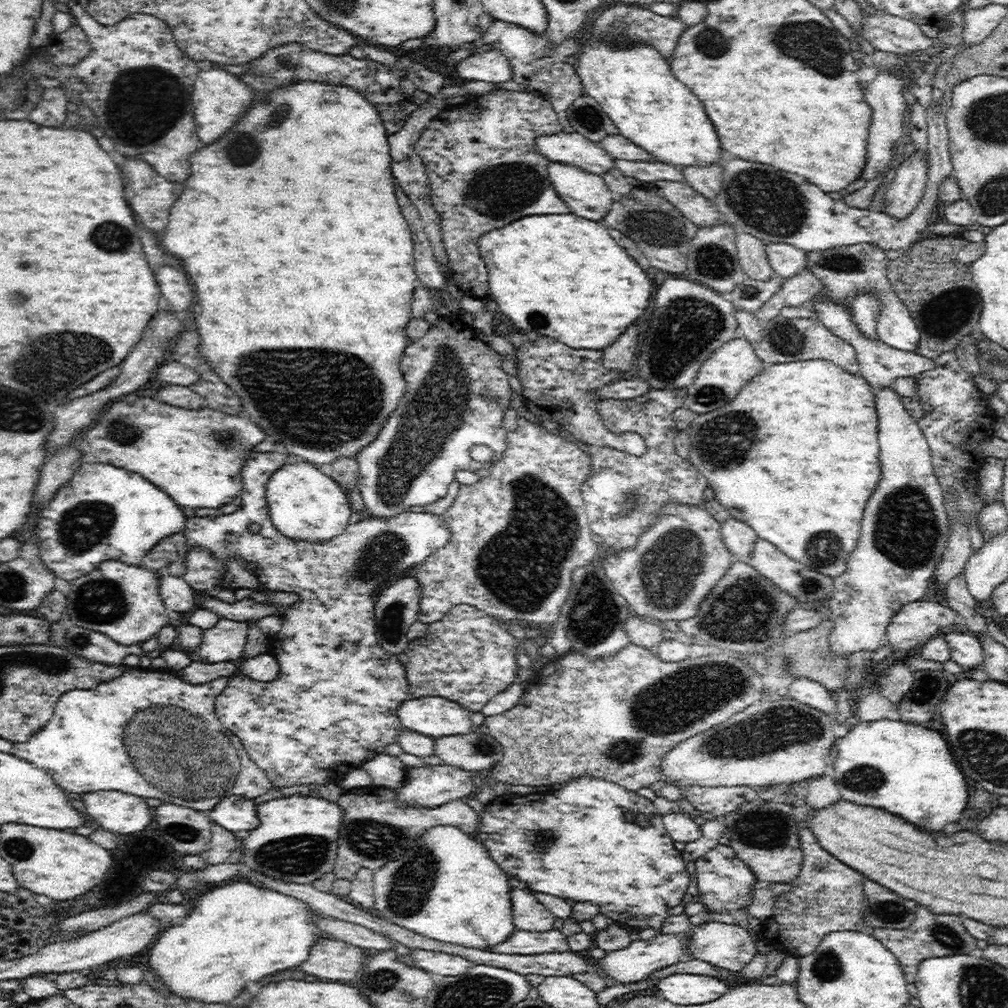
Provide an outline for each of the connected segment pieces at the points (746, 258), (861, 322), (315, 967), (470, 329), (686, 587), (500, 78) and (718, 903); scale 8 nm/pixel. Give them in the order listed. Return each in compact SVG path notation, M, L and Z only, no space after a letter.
M739 232L735 238L737 257L744 274L756 280L768 280L775 272L769 263L765 244L755 236Z
M858 292L852 296L852 316L854 324L866 338L876 338L877 320L881 302L873 292Z
M319 938L309 954L310 958L302 962L299 968L306 974L328 980L354 980L356 972L359 974L364 966L362 948L339 939Z
M454 311L448 314L448 316L439 316L438 321L430 326L428 332L422 338L418 338L418 340L409 343L399 362L403 377L407 382L407 391L404 393L402 400L400 400L400 406L392 412L392 416L388 418L388 422L382 428L382 432L378 434L378 438L374 442L370 441L370 444L355 456L359 465L357 490L360 491L364 499L364 504L370 509L373 516L386 519L394 518L394 516L406 512L405 510L409 510L411 506L424 507L425 504L430 504L431 502L436 502L439 498L444 498L452 482L455 480L456 472L464 470L477 473L483 468L480 463L475 462L472 456L470 456L470 448L476 446L476 444L488 446L492 450L491 464L502 459L502 454L504 454L504 449L506 448L508 432L504 428L502 418L504 418L504 411L511 408L512 401L512 387L510 387L509 375L502 369L502 360L504 360L504 356L494 351L488 343L484 343L481 334L473 325L464 325L464 323L461 323L457 319Z
M676 501L665 504L665 507L662 507L662 514L658 516L656 524L650 526L646 532L642 532L641 536L638 537L635 547L633 549L619 550L618 554L610 554L608 556L603 556L603 569L611 583L614 586L614 589L626 599L629 604L629 608L632 610L632 613L638 615L642 618L647 618L648 620L654 620L657 623L665 623L665 621L680 621L690 619L694 614L698 612L698 604L704 600L706 596L709 596L709 593L712 591L712 588L716 586L718 580L720 580L726 573L727 570L731 567L732 562L732 553L726 548L724 544L722 535L721 535L721 523L718 520L715 520L704 508L704 506L698 504L686 505L680 504Z
M497 48L475 52L455 65L454 69L458 76L469 81L480 80L498 84L513 80L509 60Z
M718 843L718 846L698 858L695 865L695 881L699 891L698 901L709 908L708 911L705 911L705 914L730 913L732 910L738 909L746 911L746 908L752 904L753 893L750 890L754 888L757 878L752 870L748 868L748 865L738 858L730 844Z

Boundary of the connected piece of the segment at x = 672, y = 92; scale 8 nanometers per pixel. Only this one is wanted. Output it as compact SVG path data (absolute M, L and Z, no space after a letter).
M600 39L584 40L586 46L576 66L584 94L595 98L617 126L618 132L643 148L653 158L672 166L708 166L720 162L720 142L714 124L704 112L702 102L690 88L678 82L670 72L669 60L650 45L612 47Z

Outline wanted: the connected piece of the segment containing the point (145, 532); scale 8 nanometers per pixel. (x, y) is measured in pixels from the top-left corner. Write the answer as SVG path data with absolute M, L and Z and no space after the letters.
M82 463L70 482L38 514L38 554L56 577L73 581L105 560L140 565L154 544L184 527L182 508L146 478L110 464Z

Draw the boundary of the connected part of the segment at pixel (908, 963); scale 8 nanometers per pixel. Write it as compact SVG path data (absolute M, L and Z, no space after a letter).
M918 906L909 927L875 928L873 936L900 962L907 983L915 983L918 966L927 959L944 958L951 955L968 955L977 949L976 938L972 938L962 926L962 918L956 914L932 914L926 906Z

